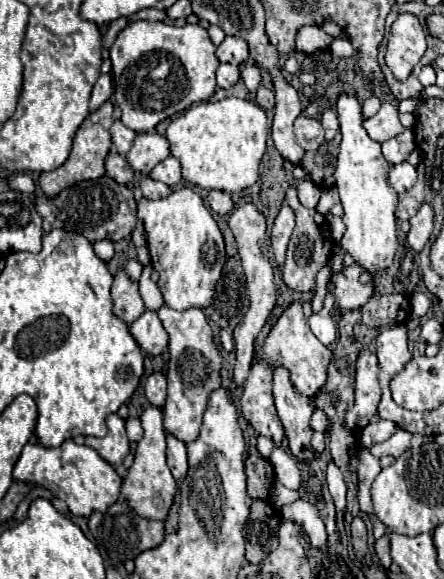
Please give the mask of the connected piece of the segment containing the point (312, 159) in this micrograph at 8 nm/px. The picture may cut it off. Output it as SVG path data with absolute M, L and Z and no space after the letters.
M336 135L332 141L322 143L316 151L306 153L302 159L302 169L308 173L308 177L320 187L328 189L334 185L334 169L336 169L336 155L338 155L340 135Z

